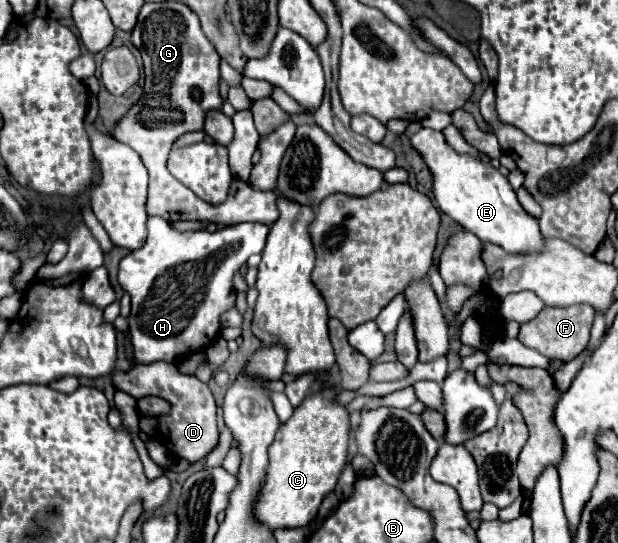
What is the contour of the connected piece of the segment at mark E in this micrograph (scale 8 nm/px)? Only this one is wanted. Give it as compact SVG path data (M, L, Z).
M420 128L416 134L412 134L410 146L422 156L432 174L432 194L438 208L454 222L474 232L482 242L498 244L512 254L534 252L542 248L538 220L522 210L510 182L492 164L468 154L458 154L444 140L442 132L436 132L432 128Z

